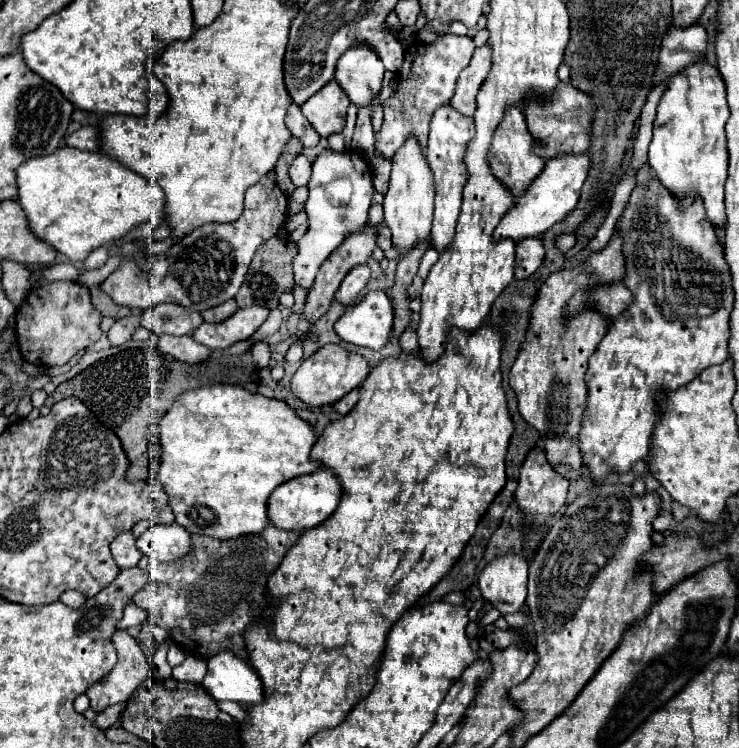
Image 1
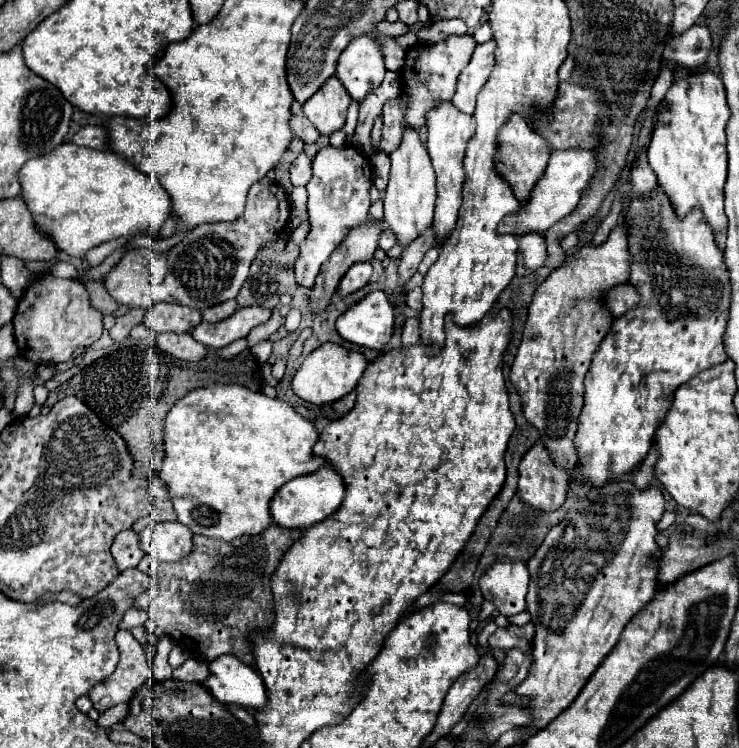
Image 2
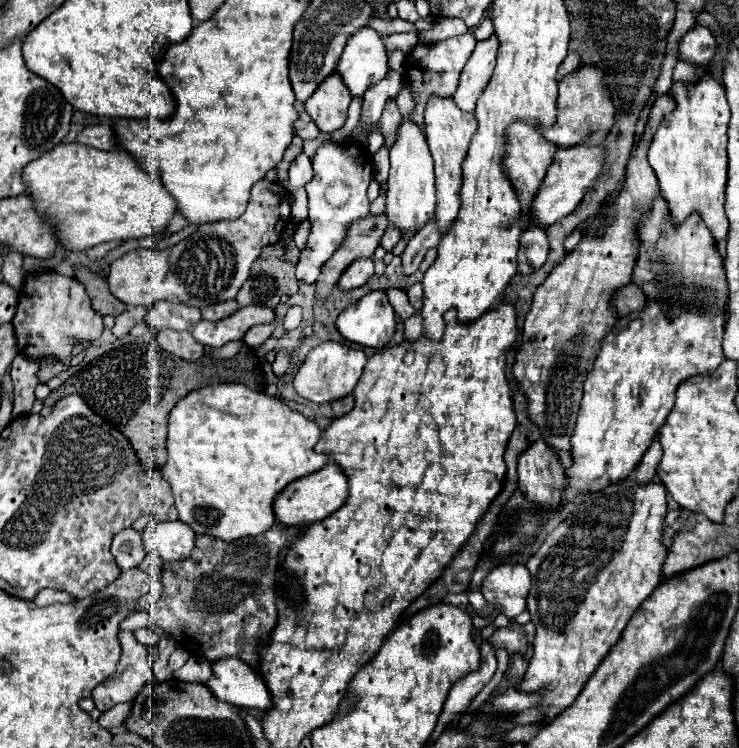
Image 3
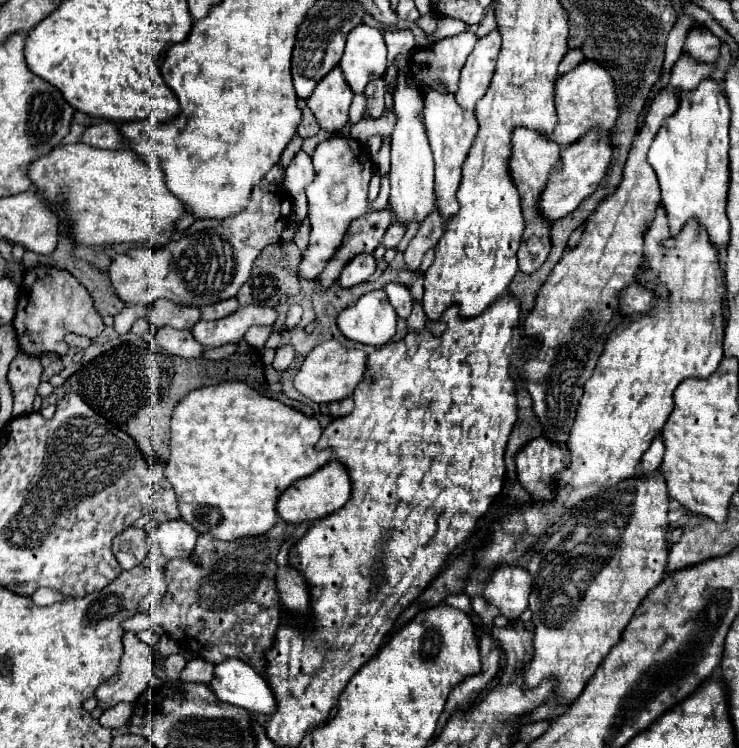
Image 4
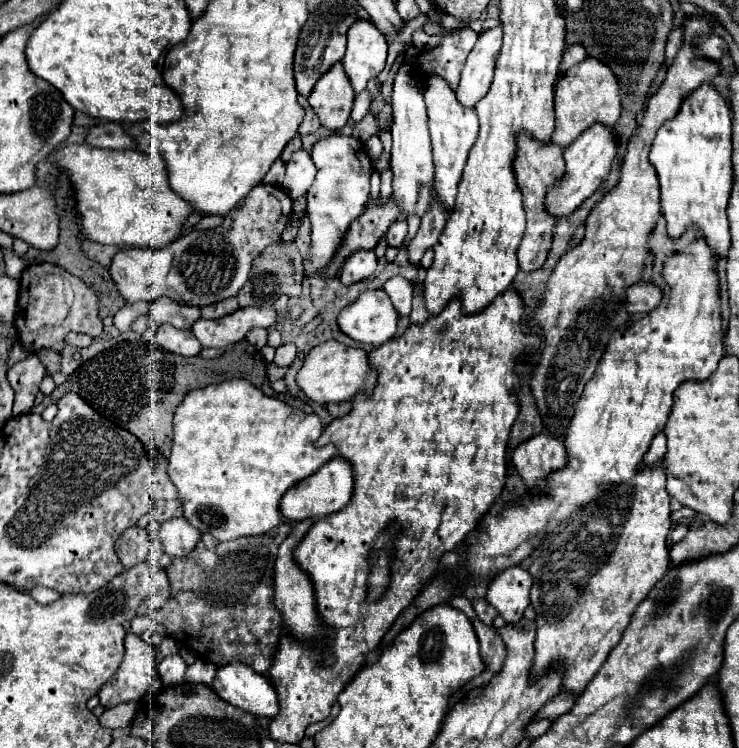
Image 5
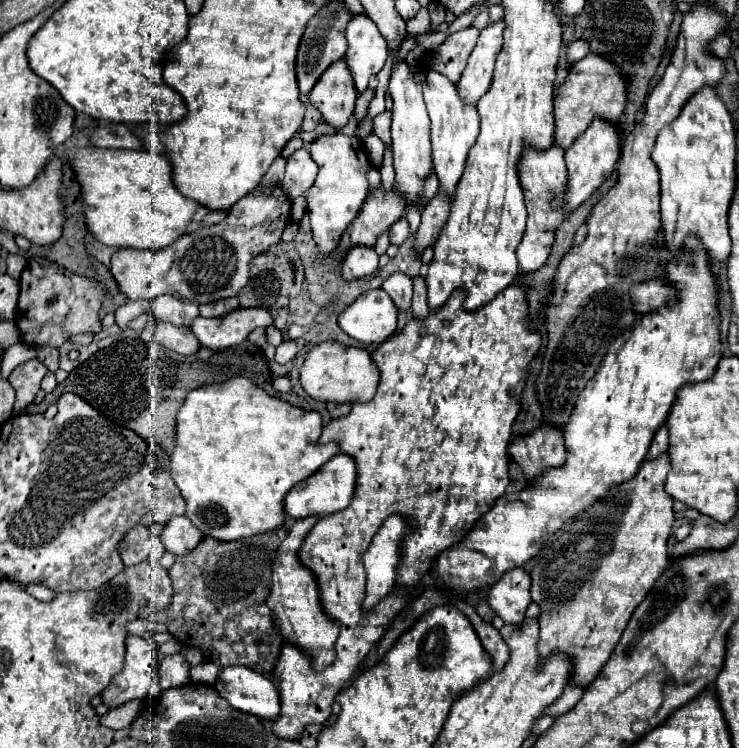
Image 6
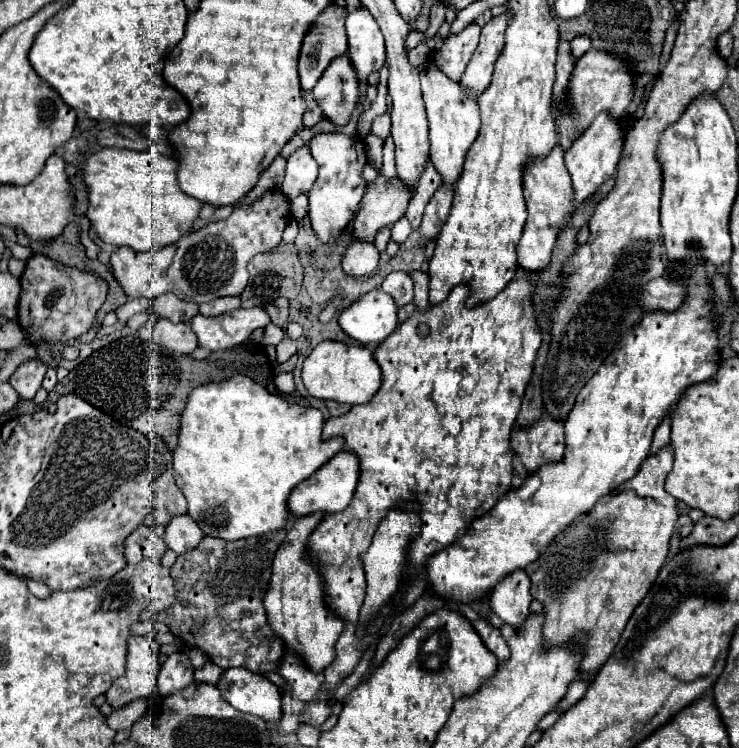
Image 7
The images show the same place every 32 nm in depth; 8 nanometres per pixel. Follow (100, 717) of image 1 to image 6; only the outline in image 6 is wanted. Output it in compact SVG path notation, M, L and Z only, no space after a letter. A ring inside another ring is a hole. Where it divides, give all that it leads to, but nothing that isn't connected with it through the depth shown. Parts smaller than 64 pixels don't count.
M132 700L132 702L128 702L128 704L116 706L116 708L108 710L108 712L100 718L100 722L102 722L106 728L112 728L112 730L128 728L128 726L134 722L134 718L138 716L140 704L142 704L140 700Z

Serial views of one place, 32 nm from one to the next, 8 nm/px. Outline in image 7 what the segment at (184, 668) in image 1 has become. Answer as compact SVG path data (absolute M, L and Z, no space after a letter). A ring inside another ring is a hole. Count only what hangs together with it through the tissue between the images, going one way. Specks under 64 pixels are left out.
M206 662L202 668L194 670L194 680L196 682L206 682L206 684L216 684L220 680L220 674L222 674L220 666L216 666L212 662Z

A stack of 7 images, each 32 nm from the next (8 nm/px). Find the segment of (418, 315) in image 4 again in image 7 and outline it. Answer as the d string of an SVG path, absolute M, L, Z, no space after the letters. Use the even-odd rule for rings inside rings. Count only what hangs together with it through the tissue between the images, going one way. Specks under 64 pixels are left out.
M412 272L410 278L414 280L414 308L420 312L424 312L430 304L428 304L428 274L424 272Z

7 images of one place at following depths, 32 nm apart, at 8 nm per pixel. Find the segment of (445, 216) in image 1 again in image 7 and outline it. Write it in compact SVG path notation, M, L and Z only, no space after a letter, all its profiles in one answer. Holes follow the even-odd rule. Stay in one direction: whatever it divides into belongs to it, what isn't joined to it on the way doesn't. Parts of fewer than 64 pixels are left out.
M432 62L420 66L420 82L430 122L430 158L434 168L442 176L442 184L452 186L460 178L466 152L478 136L480 114L476 108L476 100L468 98L466 90L458 82L448 80L448 76L444 76Z

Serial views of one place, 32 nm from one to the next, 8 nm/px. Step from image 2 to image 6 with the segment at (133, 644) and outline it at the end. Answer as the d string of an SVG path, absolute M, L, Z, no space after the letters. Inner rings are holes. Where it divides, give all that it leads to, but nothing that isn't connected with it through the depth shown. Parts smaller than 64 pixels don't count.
M128 636L122 672L104 688L102 702L116 708L136 698L156 698L161 694L158 678L158 648L140 636Z

